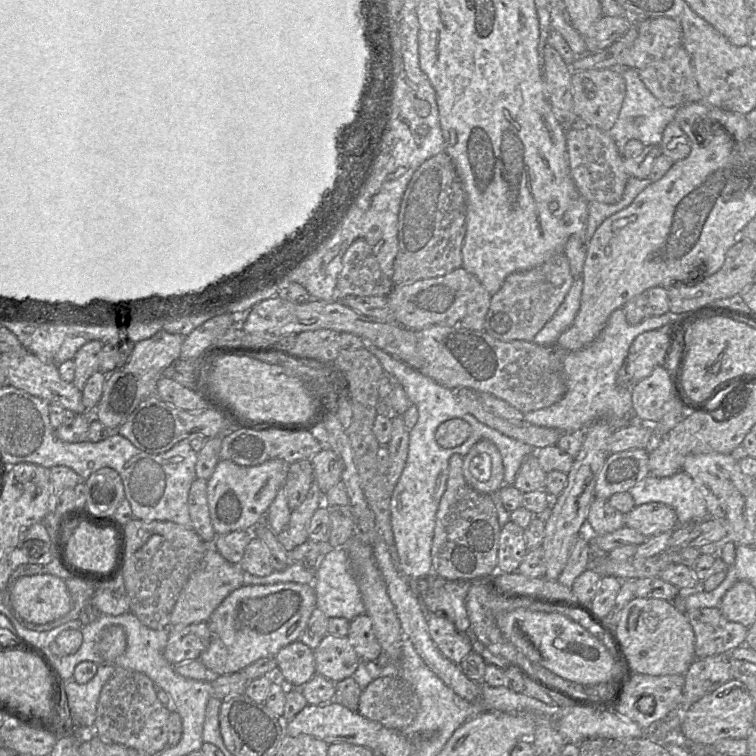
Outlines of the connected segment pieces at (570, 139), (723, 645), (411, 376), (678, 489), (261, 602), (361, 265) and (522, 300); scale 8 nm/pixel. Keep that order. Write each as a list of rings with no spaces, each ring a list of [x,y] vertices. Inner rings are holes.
[[[578,124],[568,128],[566,139],[571,176],[579,193],[589,204],[594,201],[606,204],[619,202],[628,179],[649,177],[655,159],[662,154],[660,145],[652,145],[646,146],[636,158],[624,160],[608,132],[588,125]]]
[[[695,608],[685,611],[695,634],[695,657],[729,653],[745,644],[748,628],[727,620],[719,608]]]
[[[366,341],[364,347],[378,358],[384,372],[402,386],[410,403],[418,410],[418,420],[409,431],[407,460],[393,489],[390,514],[400,572],[410,578],[425,578],[432,573],[431,549],[436,513],[446,490],[449,460],[453,454],[466,456],[474,444],[485,439],[485,433],[493,433],[497,430],[479,422],[468,413],[457,400],[455,390],[438,384],[403,361],[379,349],[371,341]],[[452,418],[468,422],[471,426],[471,434],[463,444],[445,449],[436,442],[435,431],[441,423]]]
[[[682,470],[668,477],[647,476],[628,492],[635,506],[660,502],[672,507],[678,525],[699,523],[711,518],[701,492],[693,479]]]
[[[312,584],[242,585],[232,591],[206,621],[210,641],[198,660],[221,676],[239,672],[258,659],[275,657],[281,648],[299,639],[316,607]]]
[[[362,238],[355,240],[346,250],[342,258],[342,270],[336,285],[336,299],[343,300],[349,295],[387,296],[393,288],[391,278],[380,269],[371,246]]]
[[[564,252],[534,268],[509,274],[498,292],[491,296],[483,330],[504,342],[532,342],[562,304],[573,282],[569,260]]]

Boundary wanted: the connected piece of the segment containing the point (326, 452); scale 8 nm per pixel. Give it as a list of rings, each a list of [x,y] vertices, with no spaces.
[[[324,447],[313,455],[310,460],[313,466],[313,480],[316,479],[322,494],[325,495],[341,480],[340,460],[329,447]]]

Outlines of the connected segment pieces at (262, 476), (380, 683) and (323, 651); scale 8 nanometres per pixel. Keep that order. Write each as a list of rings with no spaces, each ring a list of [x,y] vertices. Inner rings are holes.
[[[282,459],[268,460],[256,466],[241,466],[230,460],[220,460],[207,482],[207,503],[216,535],[236,530],[252,530],[265,517],[289,471]]]
[[[397,676],[374,679],[361,692],[357,712],[395,730],[403,730],[416,717],[420,700],[412,685]]]
[[[326,634],[313,653],[316,674],[335,683],[352,676],[361,661],[347,636]]]

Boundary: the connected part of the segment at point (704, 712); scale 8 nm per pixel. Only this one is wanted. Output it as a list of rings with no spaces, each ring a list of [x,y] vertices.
[[[730,679],[687,707],[682,715],[679,731],[685,740],[707,745],[713,745],[726,738],[746,739],[753,722],[753,715],[754,703],[748,688],[741,681]]]

